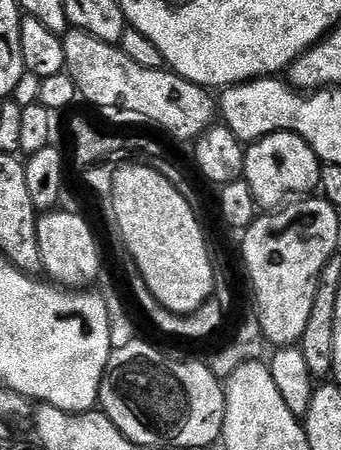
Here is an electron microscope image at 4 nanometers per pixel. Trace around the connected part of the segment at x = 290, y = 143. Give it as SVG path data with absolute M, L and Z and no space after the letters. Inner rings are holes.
M276 131L245 147L244 186L249 187L256 206L261 209L277 209L294 197L305 197L321 181L323 164L317 154L293 131Z

